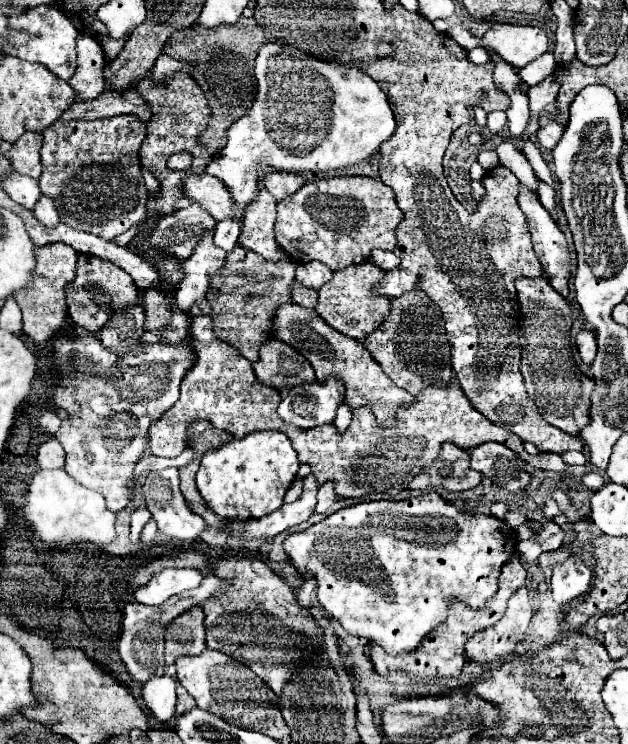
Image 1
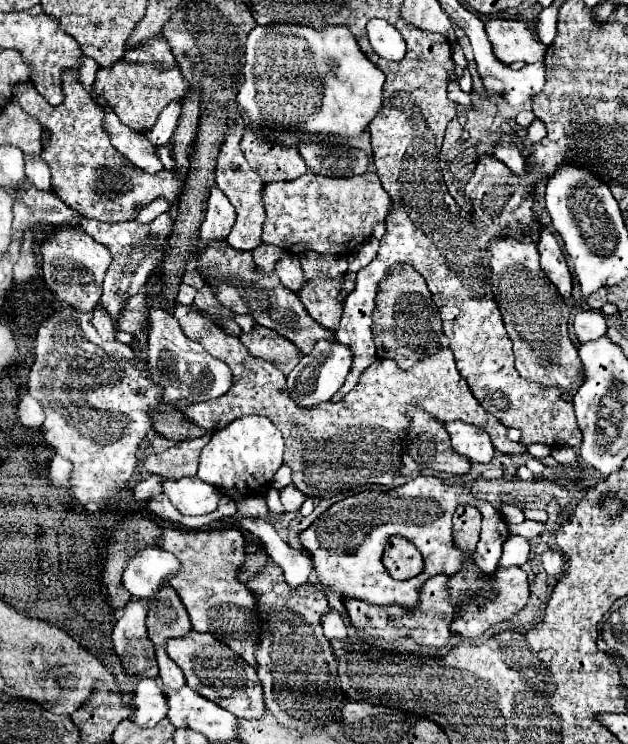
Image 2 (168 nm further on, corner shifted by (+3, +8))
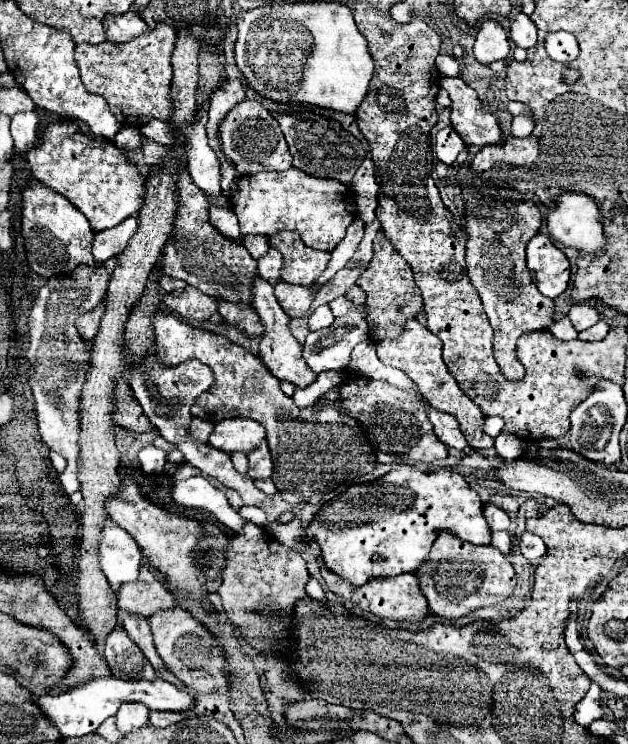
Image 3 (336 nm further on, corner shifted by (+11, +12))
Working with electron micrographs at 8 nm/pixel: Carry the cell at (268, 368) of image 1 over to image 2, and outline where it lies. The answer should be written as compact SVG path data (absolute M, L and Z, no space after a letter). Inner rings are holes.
M255 324L251 328L251 332L241 332L239 340L247 346L249 352L253 352L251 356L269 360L269 362L289 362L291 358L295 358L299 354L299 350L295 348L293 342L289 342L285 336Z

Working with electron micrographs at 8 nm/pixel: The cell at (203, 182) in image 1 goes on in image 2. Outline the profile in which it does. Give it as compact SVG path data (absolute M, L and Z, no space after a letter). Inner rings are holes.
M73 70L63 74L63 92L65 100L59 106L45 102L31 84L17 84L13 96L21 108L25 108L25 112L35 116L49 130L49 146L43 148L41 158L51 168L51 188L69 208L81 212L81 216L101 222L125 222L133 220L137 212L141 212L141 208L155 198L175 202L175 198L181 194L183 180L179 180L171 170L163 170L157 176L147 174L117 152L103 130L101 108L77 82Z

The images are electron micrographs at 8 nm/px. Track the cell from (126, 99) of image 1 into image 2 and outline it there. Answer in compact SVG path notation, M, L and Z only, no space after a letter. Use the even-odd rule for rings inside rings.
M117 60L109 68L99 68L93 88L95 95L105 98L113 106L119 120L135 132L147 132L153 128L159 112L169 102L183 98L187 92L185 78L177 66L165 68L161 64L137 64L125 60Z

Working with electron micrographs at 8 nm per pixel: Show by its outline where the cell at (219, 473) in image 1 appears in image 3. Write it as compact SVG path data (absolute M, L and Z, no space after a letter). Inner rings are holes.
M227 418L215 424L215 430L209 436L209 446L229 456L235 452L249 456L265 442L265 438L265 428L259 422L251 418Z

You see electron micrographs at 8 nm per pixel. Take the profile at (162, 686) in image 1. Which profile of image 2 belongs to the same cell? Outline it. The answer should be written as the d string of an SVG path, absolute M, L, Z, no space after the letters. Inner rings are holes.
M143 678L135 688L135 706L131 720L139 728L153 728L167 716L167 700L155 678Z

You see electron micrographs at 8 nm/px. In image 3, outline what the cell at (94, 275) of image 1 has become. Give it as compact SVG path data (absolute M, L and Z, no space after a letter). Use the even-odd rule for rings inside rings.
M31 182L25 192L23 192L23 238L25 238L25 250L27 250L27 260L33 272L37 272L39 276L43 276L45 280L53 278L53 276L67 276L73 270L85 266L85 268L97 268L97 262L91 254L91 246L93 246L93 236L95 232L89 226L89 220L61 194L57 194L55 190L43 186L41 182Z

